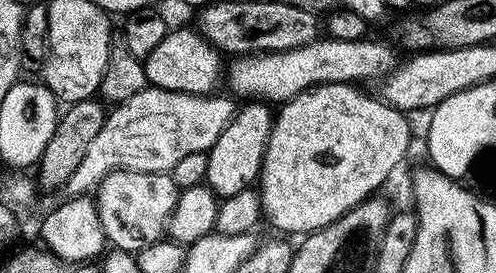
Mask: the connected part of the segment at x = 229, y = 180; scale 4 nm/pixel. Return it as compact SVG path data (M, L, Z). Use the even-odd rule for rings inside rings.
M245 101L234 114L233 122L219 133L219 141L207 152L207 177L205 183L221 199L250 190L261 176L267 141L271 137L274 112L265 101ZM269 110L271 110L269 112Z

